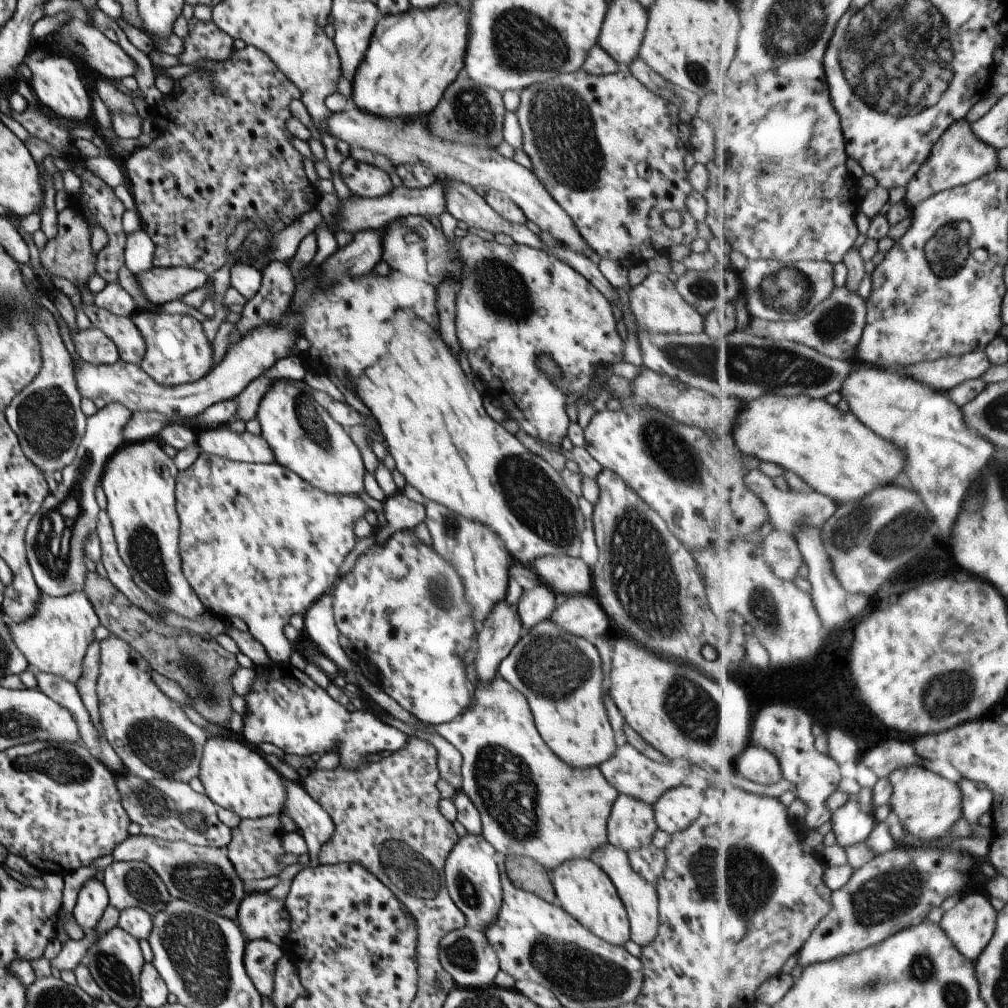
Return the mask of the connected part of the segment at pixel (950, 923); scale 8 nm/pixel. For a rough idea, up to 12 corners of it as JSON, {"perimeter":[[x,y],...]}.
{"perimeter":[[973,889],[939,925],[977,962],[993,942],[999,912]]}

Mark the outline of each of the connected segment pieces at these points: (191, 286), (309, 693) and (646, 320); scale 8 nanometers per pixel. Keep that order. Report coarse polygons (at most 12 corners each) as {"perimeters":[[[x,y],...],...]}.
{"perimeters":[[[154,267],[135,277],[156,306],[213,282],[204,270]],[[288,661],[256,674],[241,739],[340,766],[408,736]],[[666,274],[628,289],[637,325],[650,334],[703,332],[700,312]]]}

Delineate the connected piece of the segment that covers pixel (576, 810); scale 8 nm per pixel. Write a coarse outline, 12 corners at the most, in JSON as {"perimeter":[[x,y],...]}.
{"perimeter":[[499,675],[432,728],[481,836],[546,870],[608,844],[618,792]]}

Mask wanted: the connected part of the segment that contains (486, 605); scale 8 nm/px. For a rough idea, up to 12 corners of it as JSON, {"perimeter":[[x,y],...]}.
{"perimeter":[[427,501],[431,547],[454,566],[478,624],[506,597],[498,534]]}

